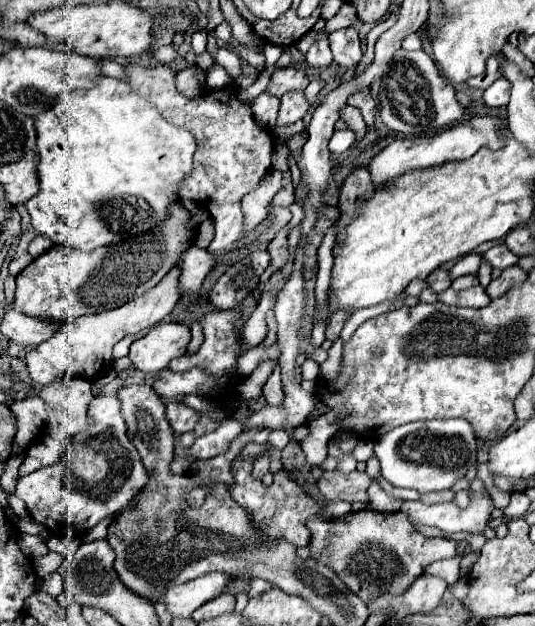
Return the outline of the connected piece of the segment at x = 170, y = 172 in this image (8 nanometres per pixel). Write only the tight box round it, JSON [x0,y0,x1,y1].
[26,75,196,251]

